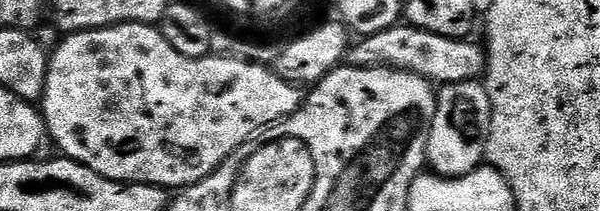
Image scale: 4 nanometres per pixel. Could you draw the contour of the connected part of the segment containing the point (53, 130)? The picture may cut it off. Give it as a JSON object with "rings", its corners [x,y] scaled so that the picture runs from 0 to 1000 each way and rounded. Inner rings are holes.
{"rings":[[[215,109],[183,118],[177,137],[143,137],[137,156],[122,156],[108,171],[92,218],[80,294],[77,412],[70,464],[70,550],[83,668],[100,701],[98,720],[115,763],[130,763],[135,782],[150,791],[150,810],[185,858],[205,858],[222,877],[265,877],[293,905],[302,886],[312,886],[343,848],[343,829],[355,820],[377,749],[390,735],[390,716],[397,716],[397,697],[403,697],[403,678],[410,678],[448,592],[460,592],[467,573],[475,573],[483,545],[490,545],[490,526],[497,526],[497,507],[507,488],[507,464],[508,445],[503,436],[502,408],[462,360],[458,332],[445,308],[358,261],[312,270],[290,242],[290,223],[283,223],[283,204],[270,171],[258,114]]]}

